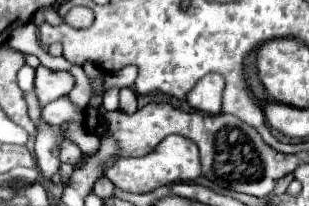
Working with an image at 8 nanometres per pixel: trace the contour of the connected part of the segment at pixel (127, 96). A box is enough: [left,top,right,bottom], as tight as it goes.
[119,88,136,114]

